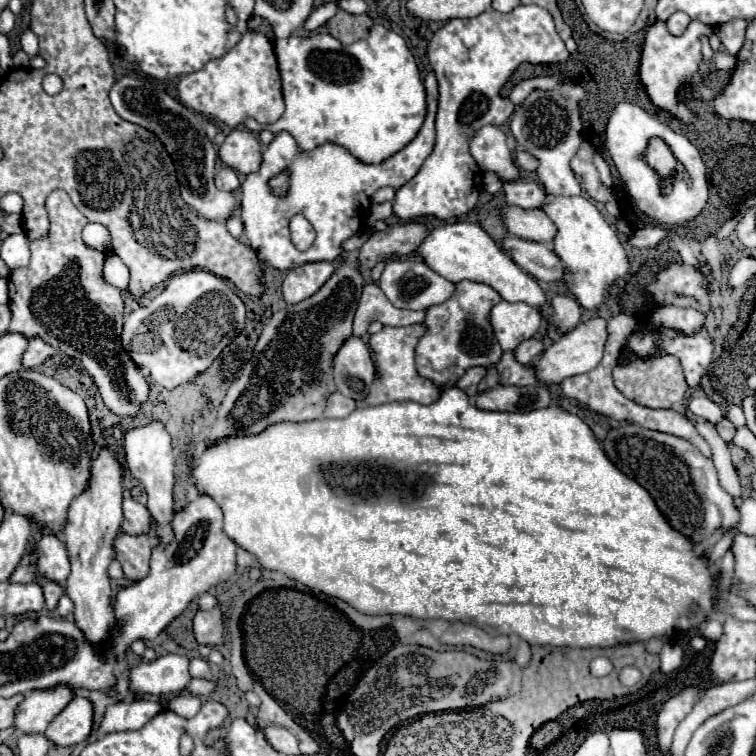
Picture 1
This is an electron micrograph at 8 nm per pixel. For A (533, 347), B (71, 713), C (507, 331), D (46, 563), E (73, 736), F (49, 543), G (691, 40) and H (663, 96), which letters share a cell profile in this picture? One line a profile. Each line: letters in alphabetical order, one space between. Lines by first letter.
A
B E
C
D F
G H

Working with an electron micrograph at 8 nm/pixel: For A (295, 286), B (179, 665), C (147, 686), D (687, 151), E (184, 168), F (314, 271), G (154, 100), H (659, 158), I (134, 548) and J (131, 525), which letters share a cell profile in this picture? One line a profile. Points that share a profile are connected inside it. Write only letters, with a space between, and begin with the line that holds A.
A F
B C
D
E G
H
I
J

